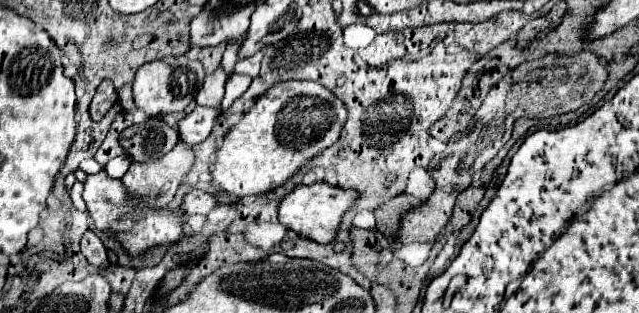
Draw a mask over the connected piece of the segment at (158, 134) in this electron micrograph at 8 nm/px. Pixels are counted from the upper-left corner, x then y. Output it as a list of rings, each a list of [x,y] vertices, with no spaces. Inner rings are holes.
[[[161,114],[123,130],[119,144],[135,162],[151,162],[165,156],[179,142],[179,130],[161,120]]]

